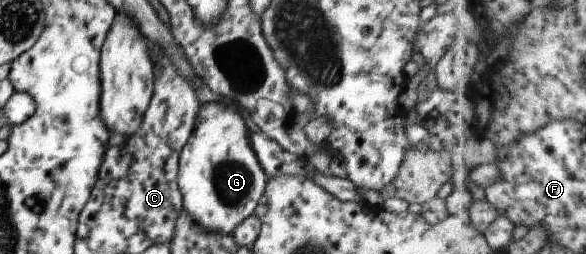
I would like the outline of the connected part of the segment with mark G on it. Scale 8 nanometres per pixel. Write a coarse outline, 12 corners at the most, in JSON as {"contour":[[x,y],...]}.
{"contour":[[232,104],[201,105],[178,161],[183,209],[233,233],[269,180]]}

